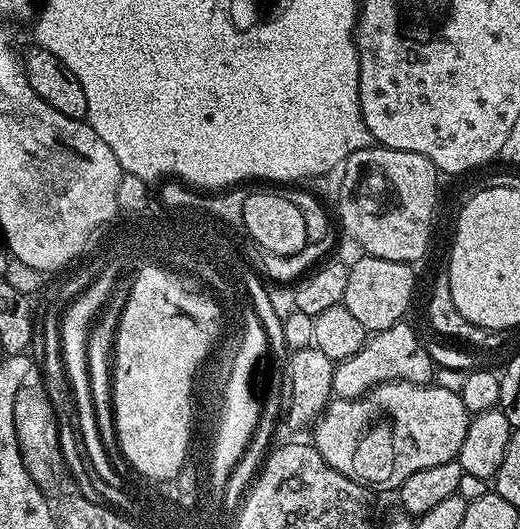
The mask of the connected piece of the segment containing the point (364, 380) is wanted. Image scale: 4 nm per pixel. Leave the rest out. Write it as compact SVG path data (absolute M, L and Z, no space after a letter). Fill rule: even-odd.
M408 322L390 326L386 330L369 335L364 345L350 358L339 361L334 370L332 395L338 400L353 400L365 396L371 388L385 380L405 380L415 384L427 384L433 379L434 363L425 348L425 341L416 337Z

